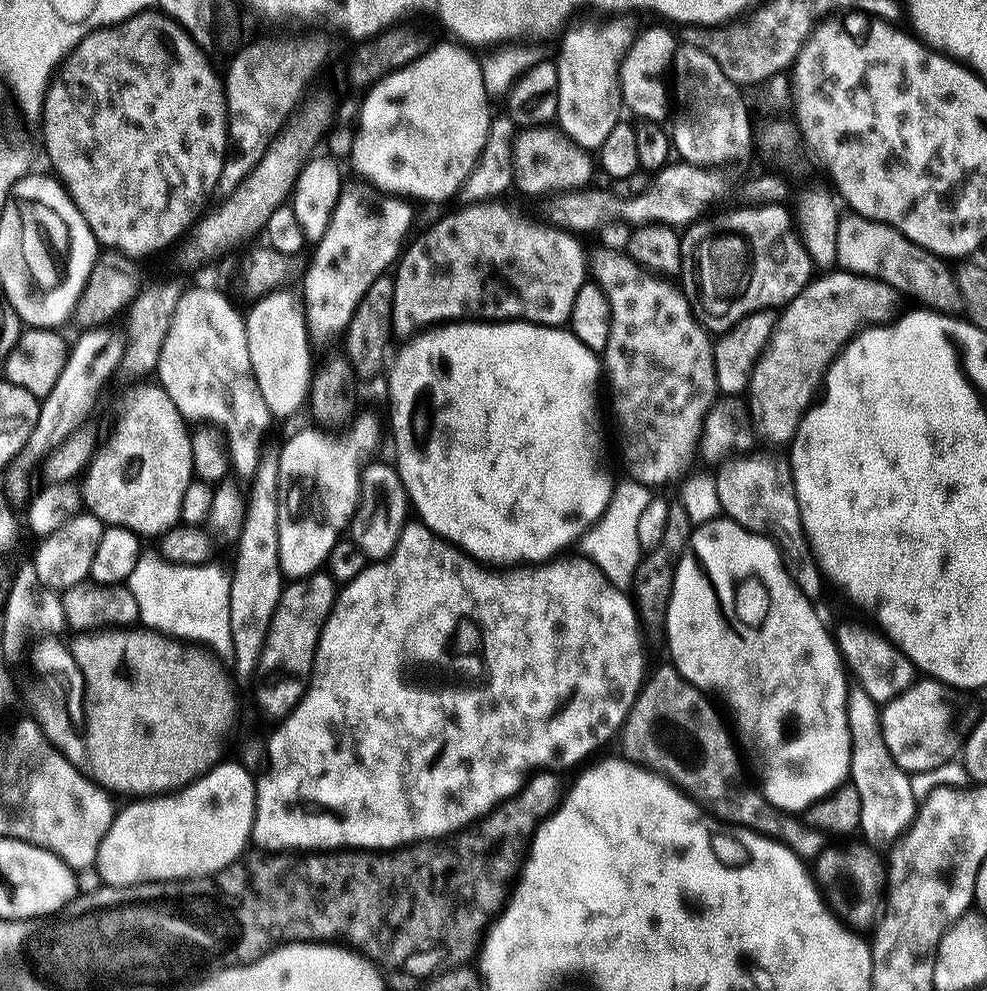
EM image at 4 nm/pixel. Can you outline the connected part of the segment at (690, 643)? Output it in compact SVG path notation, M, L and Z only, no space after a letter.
M719 519L708 520L705 524L697 523L693 527L692 536L688 539L688 549L676 563L672 593L668 599L668 607L662 616L664 628L668 631L668 652L672 655L670 664L671 667L680 671L682 678L686 678L701 692L711 694L717 701L724 700L725 706L732 711L731 723L734 725L735 735L742 748L742 743L744 743L743 751L745 753L748 751L752 755L753 762L756 763L756 772L760 775L758 784L764 796L776 808L781 808L784 812L800 814L805 808L821 800L823 796L829 796L834 789L839 788L849 779L850 746L852 745L848 725L850 680L846 675L845 665L841 661L840 651L836 649L836 641L828 628L829 625L822 618L818 618L816 604L808 600L806 594L802 594L802 590L794 586L788 567L784 565L784 558L780 555L780 549L767 536L760 536L756 532L746 530L733 520Z

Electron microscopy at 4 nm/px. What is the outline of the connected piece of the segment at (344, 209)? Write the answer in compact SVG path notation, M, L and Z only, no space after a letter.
M352 178L341 187L326 234L315 241L316 253L304 272L302 297L309 336L343 333L370 284L399 261L412 228L408 204L407 199L381 192L360 178Z

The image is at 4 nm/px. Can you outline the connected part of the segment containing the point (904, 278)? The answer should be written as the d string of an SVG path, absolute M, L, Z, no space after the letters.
M855 214L841 215L836 221L836 264L843 271L853 272L859 276L868 276L872 280L886 282L898 294L909 296L912 300L917 300L917 305L933 312L943 312L945 314L960 314L965 311L964 295L961 294L956 285L956 277L953 269L947 268L945 261L934 255L930 250L910 242L906 234L902 234L894 226L883 224L877 220L871 220L865 216Z

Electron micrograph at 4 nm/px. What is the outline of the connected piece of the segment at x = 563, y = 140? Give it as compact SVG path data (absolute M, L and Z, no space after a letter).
M552 126L526 128L517 135L512 147L512 174L515 187L528 196L548 196L551 192L565 194L587 189L593 183L594 160L587 151L577 147L563 132Z

